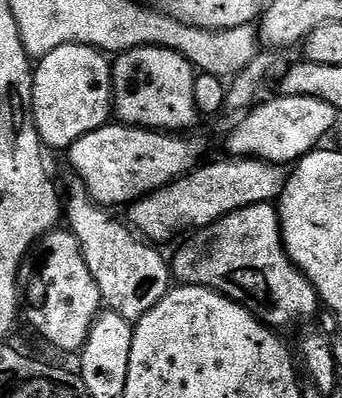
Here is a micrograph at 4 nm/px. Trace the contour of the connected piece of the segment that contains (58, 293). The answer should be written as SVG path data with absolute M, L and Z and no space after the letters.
M53 230L37 240L20 267L22 312L32 328L44 340L49 340L64 352L79 353L92 329L92 323L102 311L98 282L90 274L82 258L78 238L71 231Z

